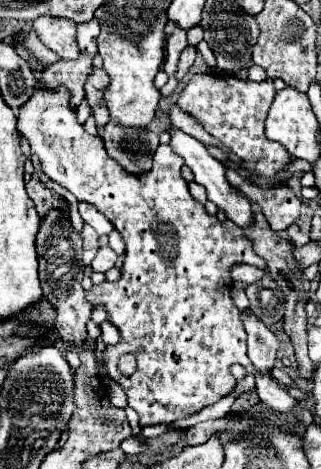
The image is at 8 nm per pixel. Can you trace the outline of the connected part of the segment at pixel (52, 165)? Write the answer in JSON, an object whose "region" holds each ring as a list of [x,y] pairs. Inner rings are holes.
{"region":[[[37,87],[33,97],[19,109],[17,127],[29,141],[31,151],[37,153],[43,173],[71,191],[77,201],[85,201],[101,211],[123,235],[125,263],[121,267],[121,279],[93,285],[85,291],[85,299],[91,307],[103,307],[107,311],[107,321],[119,329],[119,343],[105,349],[104,359],[109,377],[123,387],[129,407],[139,415],[139,423],[143,427],[173,423],[233,393],[235,379],[229,373],[229,367],[239,363],[247,371],[253,371],[253,363],[247,357],[247,333],[241,313],[229,297],[233,285],[229,271],[233,265],[241,263],[265,267],[265,261],[255,255],[251,241],[243,237],[243,231],[233,225],[233,221],[219,221],[215,215],[209,215],[205,207],[191,197],[187,183],[181,177],[183,159],[171,145],[157,147],[153,167],[143,175],[131,175],[117,161],[109,159],[103,141],[87,135],[83,125],[77,123],[77,113],[69,107],[69,93],[65,87],[53,91]],[[123,353],[137,355],[137,371],[131,377],[119,373],[118,361]]]}

